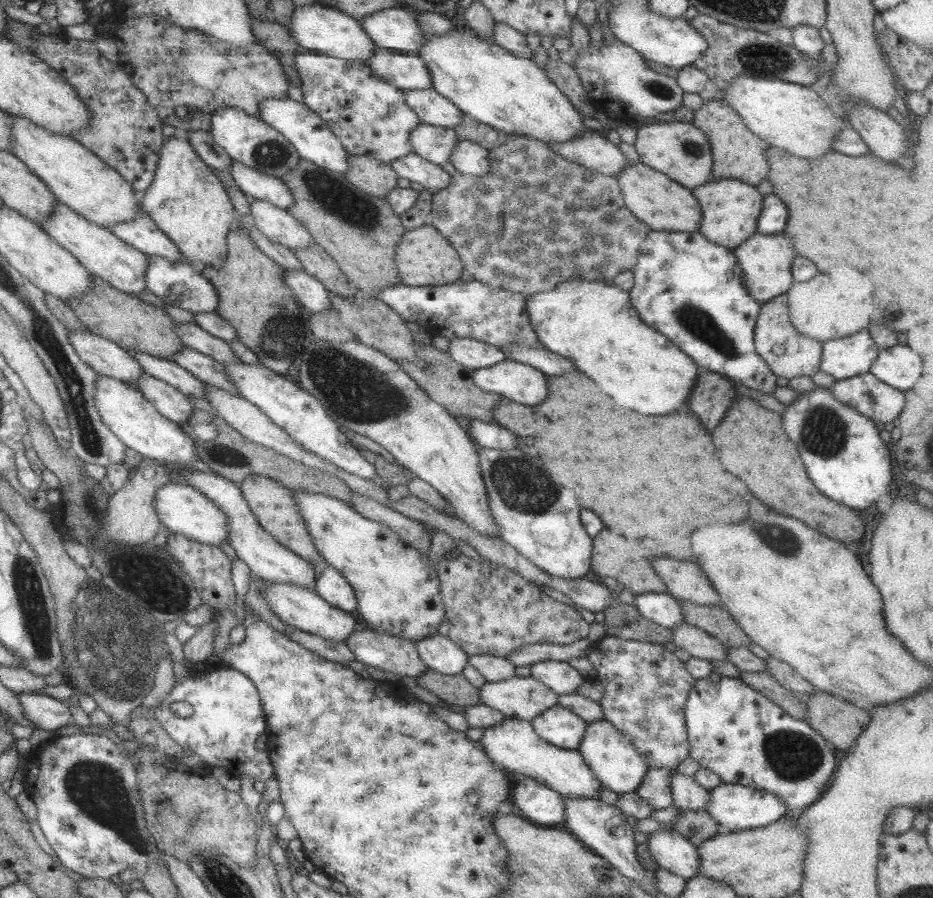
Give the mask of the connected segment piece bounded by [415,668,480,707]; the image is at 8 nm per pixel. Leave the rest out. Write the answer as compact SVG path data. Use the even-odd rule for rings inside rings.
M427 668L415 679L419 686L449 704L468 707L480 703L478 688L471 686L461 674L446 675Z

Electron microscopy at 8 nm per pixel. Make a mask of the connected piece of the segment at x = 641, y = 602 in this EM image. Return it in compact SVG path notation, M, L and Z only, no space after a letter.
M655 592L635 595L634 607L647 620L662 627L671 628L675 623L683 623L677 600L667 592L655 594Z

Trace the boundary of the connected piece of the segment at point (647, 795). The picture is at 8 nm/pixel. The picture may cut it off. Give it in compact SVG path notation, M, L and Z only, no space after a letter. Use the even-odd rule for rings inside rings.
M648 768L634 791L653 811L665 809L672 805L668 780L673 773L673 768Z

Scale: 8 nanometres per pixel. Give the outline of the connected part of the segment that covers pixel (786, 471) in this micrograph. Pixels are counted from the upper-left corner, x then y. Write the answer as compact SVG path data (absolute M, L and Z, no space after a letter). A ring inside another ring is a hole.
M737 394L732 398L719 426L711 434L713 446L719 450L721 466L739 480L743 480L749 492L773 510L793 516L807 526L823 532L825 536L841 542L853 542L863 538L862 516L857 516L857 511L851 508L847 510L845 506L827 500L815 490L815 486L807 478L805 466L801 464L795 446L789 442L781 428L779 416L745 395Z

